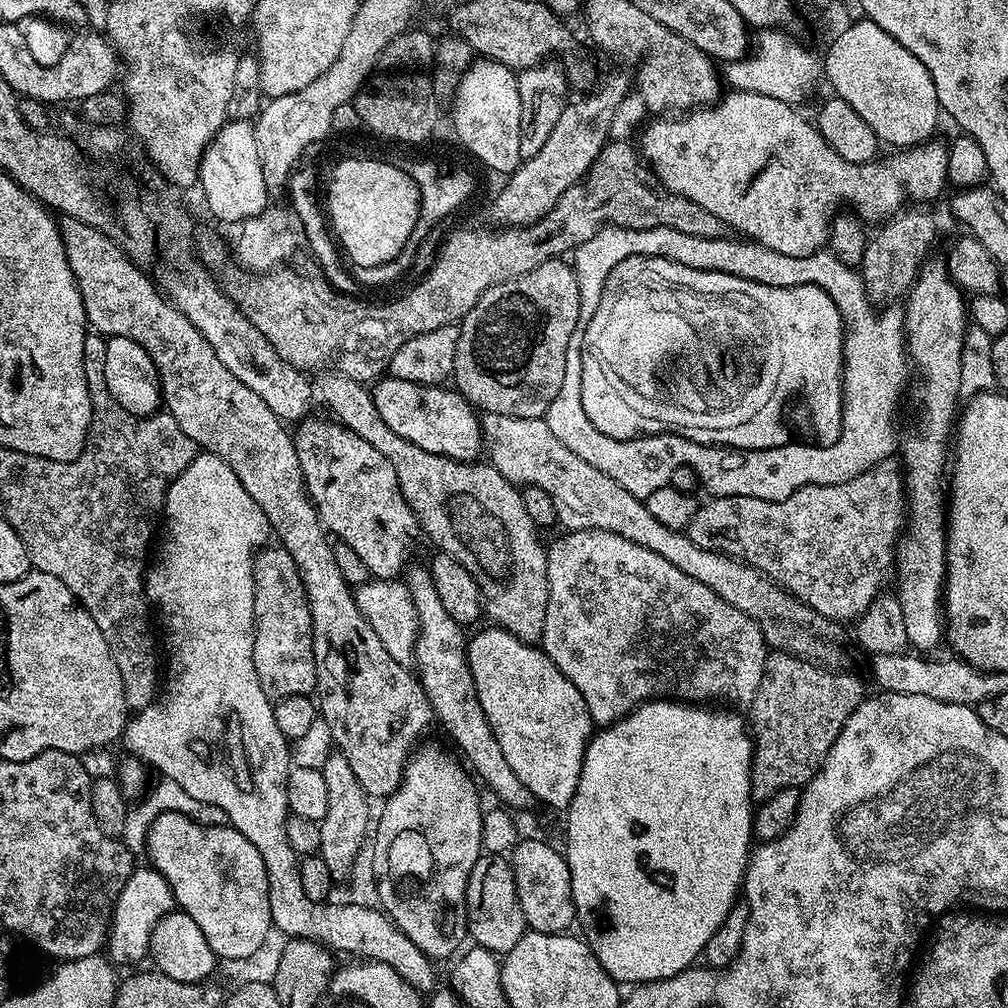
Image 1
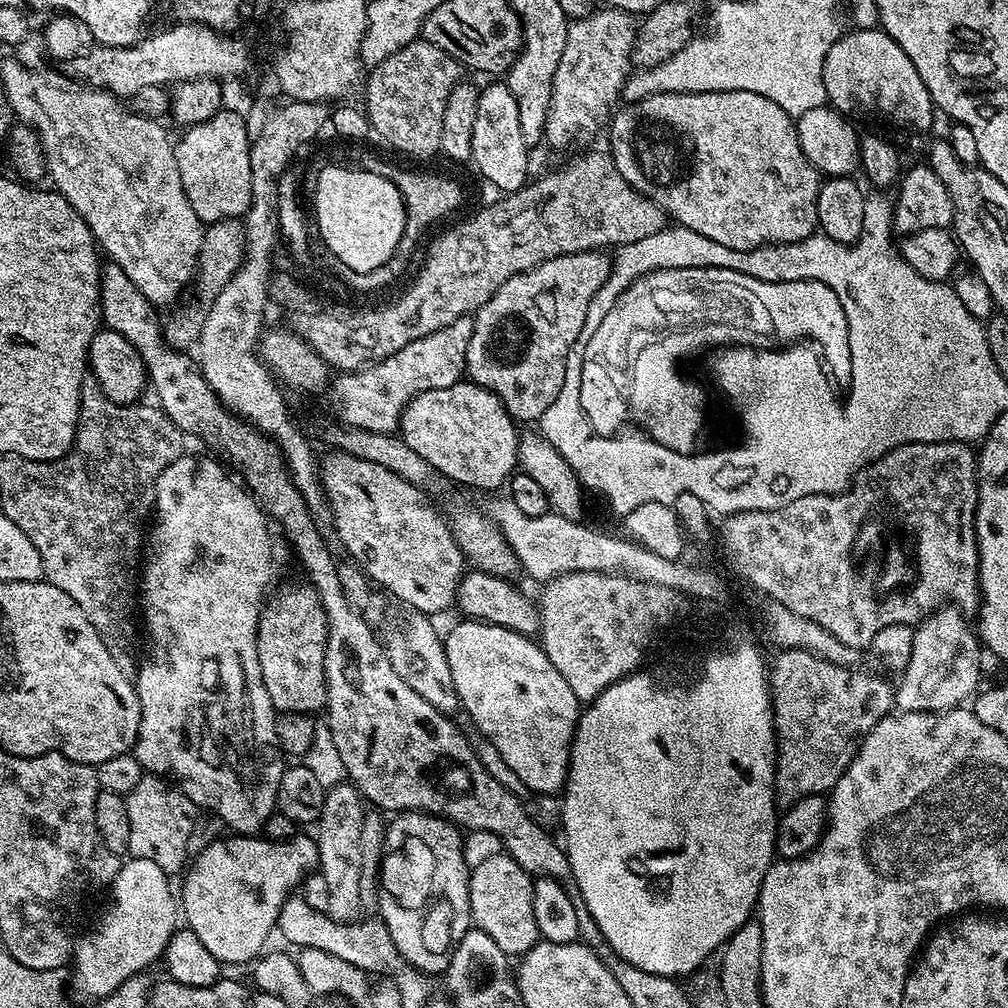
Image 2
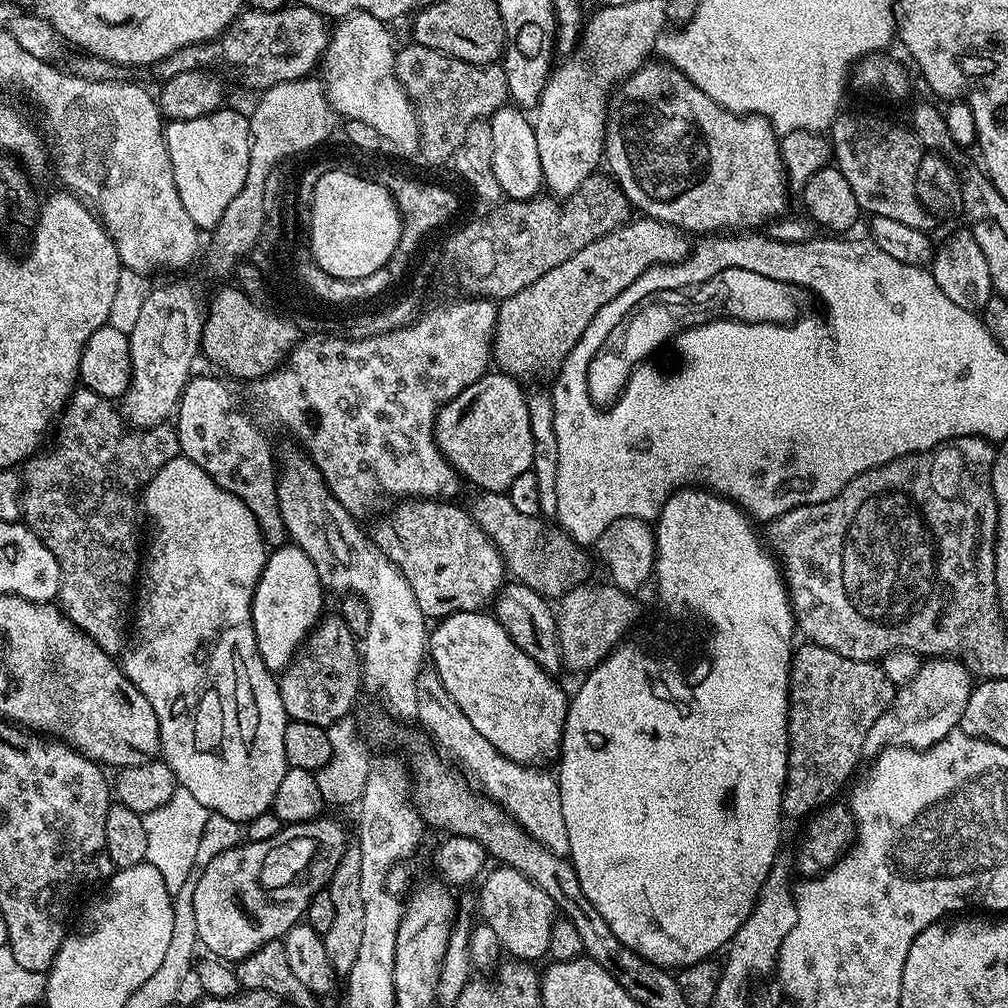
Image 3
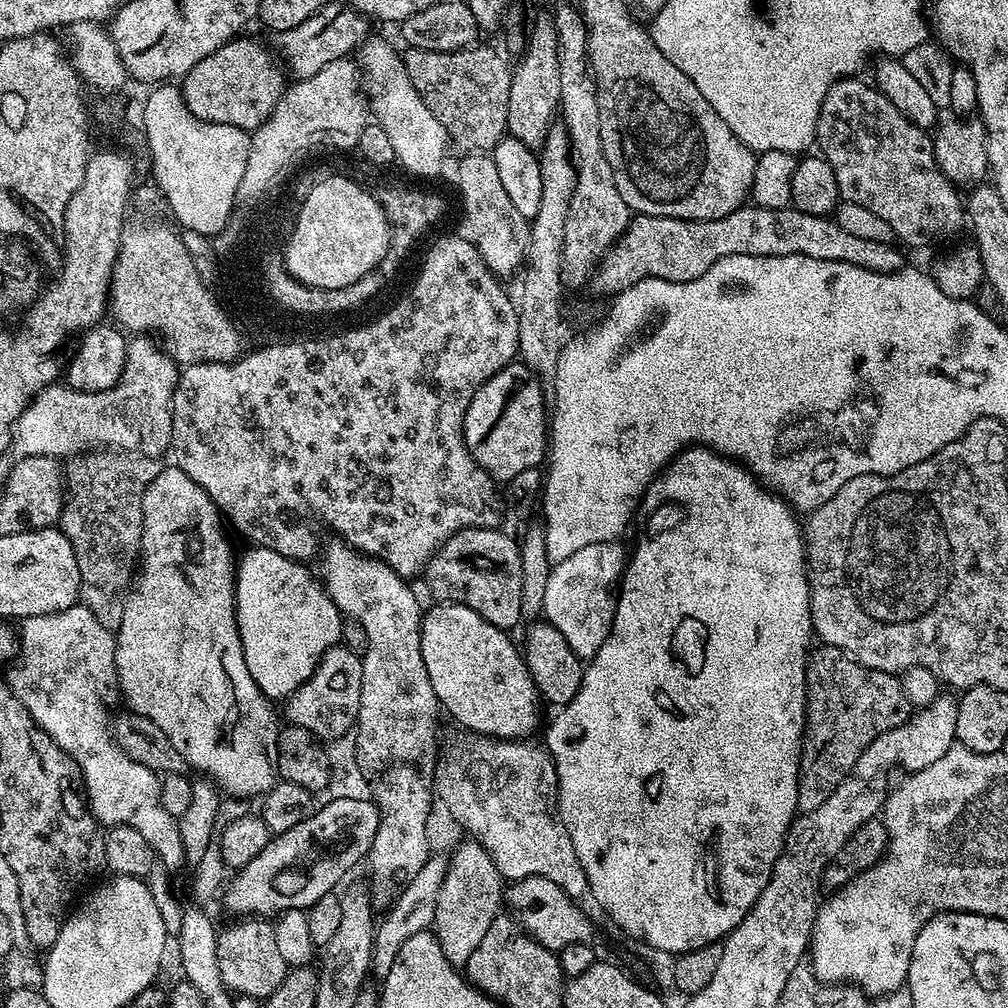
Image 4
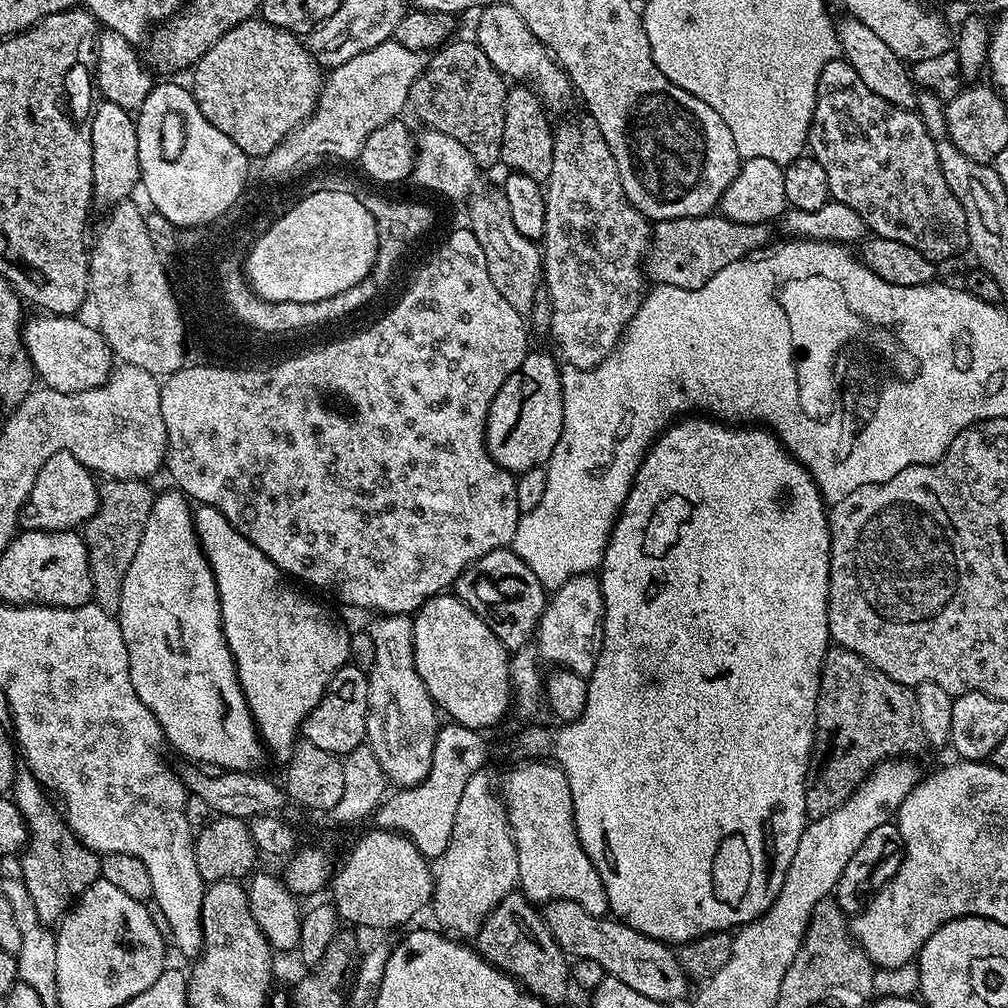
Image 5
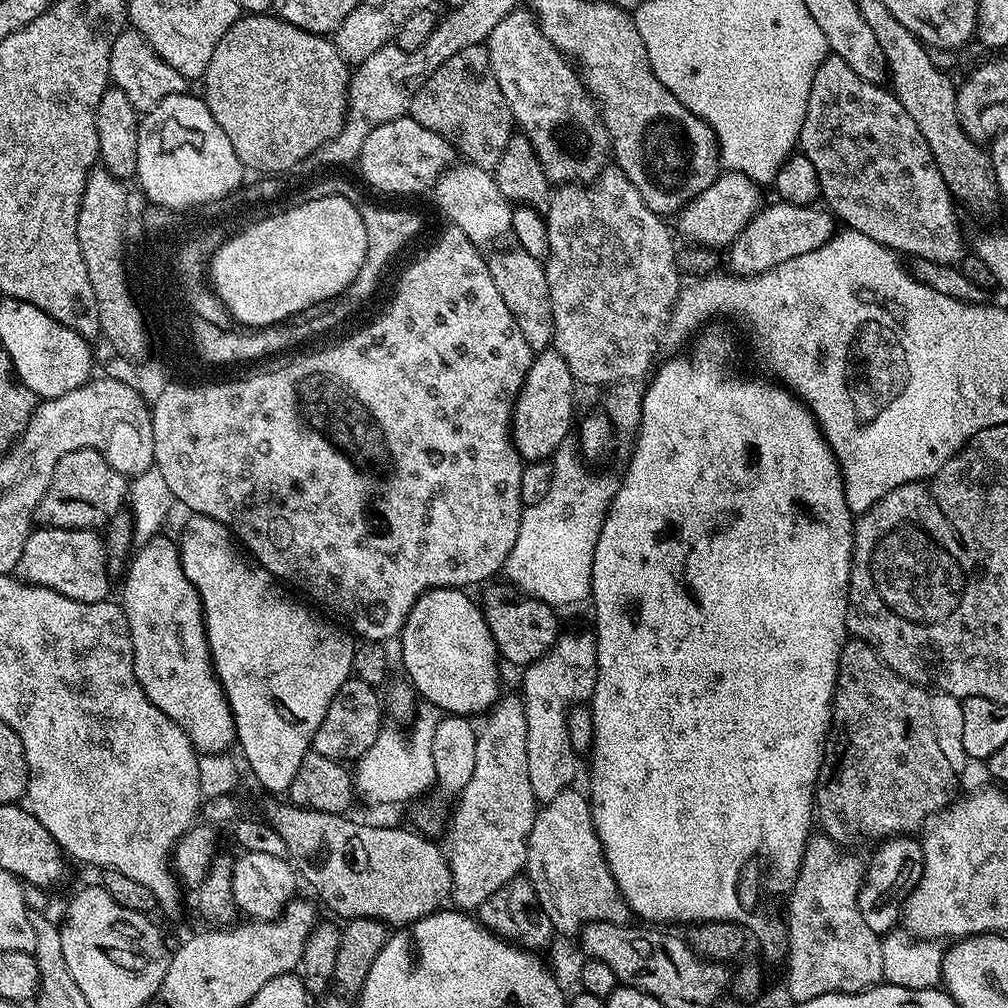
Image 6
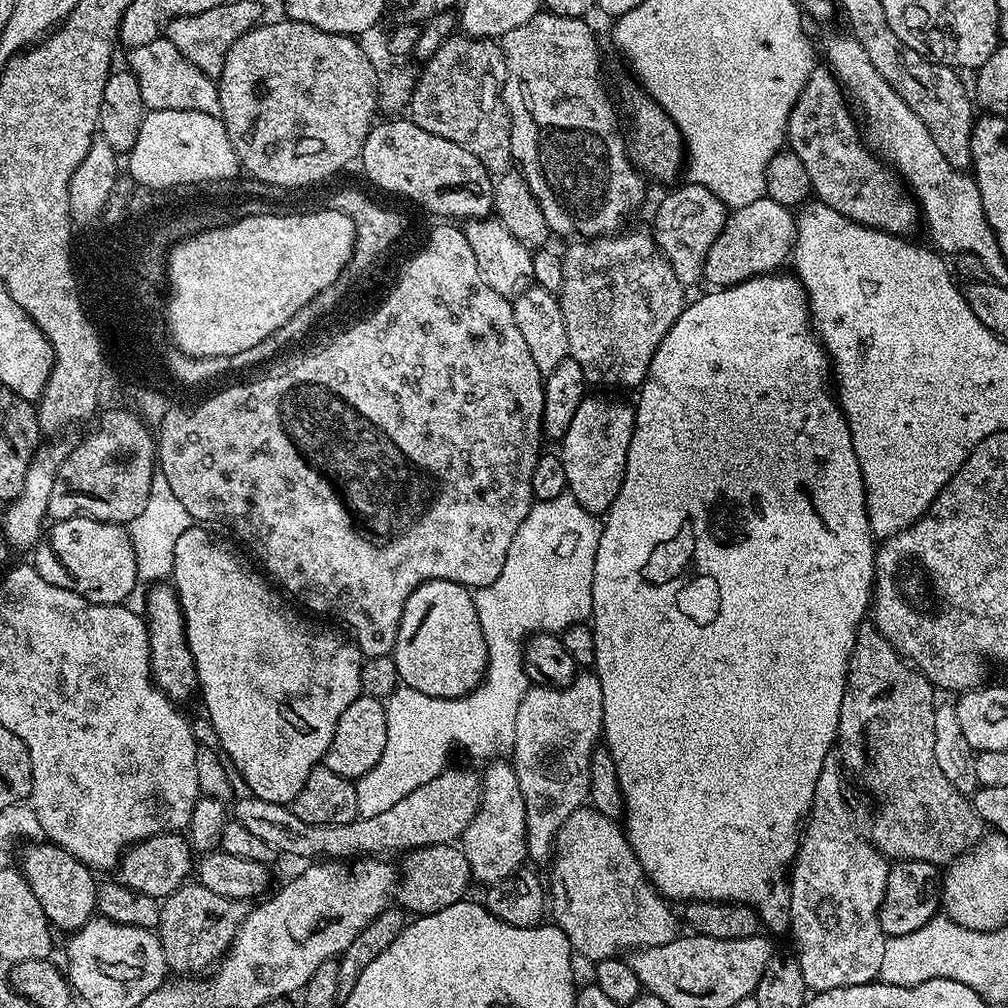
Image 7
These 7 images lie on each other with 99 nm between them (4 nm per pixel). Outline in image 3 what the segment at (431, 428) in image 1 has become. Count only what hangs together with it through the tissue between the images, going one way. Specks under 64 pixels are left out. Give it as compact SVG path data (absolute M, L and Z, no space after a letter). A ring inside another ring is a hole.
M499 370L489 371L478 382L466 386L449 404L444 405L436 415L436 445L452 467L465 481L477 484L478 489L487 492L507 493L510 482L518 474L532 471L534 440L531 437L530 411L527 409L525 390L520 389L521 381L515 376L507 376Z

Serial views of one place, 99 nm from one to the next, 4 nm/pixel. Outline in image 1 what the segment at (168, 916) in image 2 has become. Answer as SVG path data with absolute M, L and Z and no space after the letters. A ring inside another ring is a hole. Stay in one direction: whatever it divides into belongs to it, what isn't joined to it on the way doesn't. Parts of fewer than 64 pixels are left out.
M151 866L133 867L126 886L122 886L116 903L112 905L112 922L108 925L106 941L106 952L111 963L121 966L120 964L132 964L135 960L142 959L143 956L145 959L149 955L150 934L154 926L168 912L173 911L173 908L172 891L166 878L162 878L158 869Z

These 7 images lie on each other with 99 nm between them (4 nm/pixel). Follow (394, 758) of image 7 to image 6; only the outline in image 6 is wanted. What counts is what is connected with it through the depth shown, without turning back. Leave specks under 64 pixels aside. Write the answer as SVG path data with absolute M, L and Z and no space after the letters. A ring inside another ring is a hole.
M575 447L558 449L550 463L554 470L550 490L539 502L529 504L521 511L518 538L514 541L514 550L510 550L510 558L506 558L502 572L508 575L505 576L507 583L515 586L523 595L533 596L544 604L561 606L576 604L579 600L587 601L591 597L594 546L598 546L598 534L602 534L602 522L608 517L608 508L616 493L618 480L617 477L599 476L591 472ZM424 706L419 712L420 709L411 721L412 733L408 740L398 729L385 727L378 734L374 746L370 746L370 750L366 750L366 754L355 761L354 788L359 799L361 796L368 804L404 804L407 800L415 801L423 797L423 792L435 785L432 739L438 712L431 706Z

